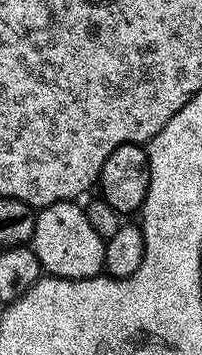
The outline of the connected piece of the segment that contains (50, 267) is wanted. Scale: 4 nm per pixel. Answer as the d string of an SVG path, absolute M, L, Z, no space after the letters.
M58 201L37 210L32 248L49 276L67 277L70 281L99 276L106 263L105 240L88 221L85 208L74 201Z

